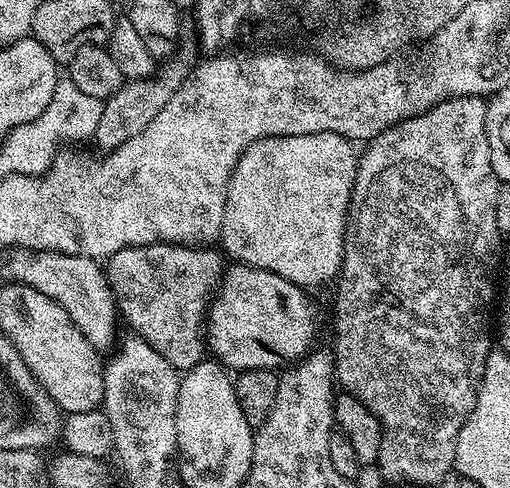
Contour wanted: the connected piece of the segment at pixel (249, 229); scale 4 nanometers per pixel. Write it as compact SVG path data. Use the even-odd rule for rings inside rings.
M320 132L272 136L246 149L237 160L225 194L219 237L224 255L230 261L279 274L279 278L287 278L287 282L306 290L312 290L316 284L325 284L329 279L332 281L340 273L341 261L345 258L345 229L351 215L351 197L359 161L353 148L344 136Z

